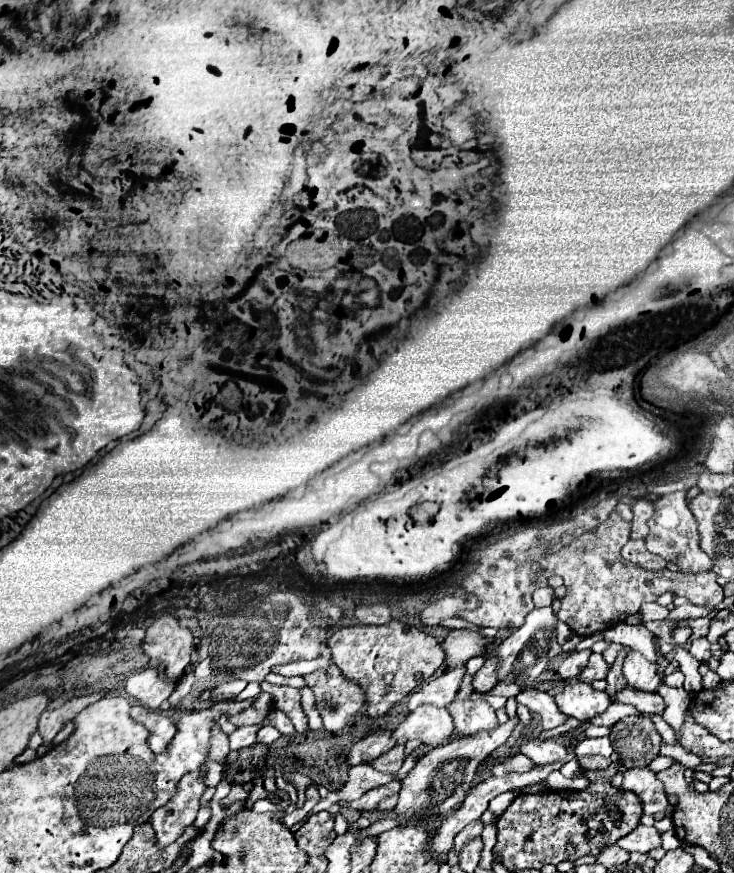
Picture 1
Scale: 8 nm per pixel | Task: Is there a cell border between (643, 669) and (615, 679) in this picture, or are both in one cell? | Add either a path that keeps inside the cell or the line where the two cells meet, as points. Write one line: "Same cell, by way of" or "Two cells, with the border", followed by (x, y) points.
Two cells, with the border (627, 684), (626, 677), (624, 677), (623, 674), (623, 664), (626, 660), (626, 657), (628, 656), (628, 653), (631, 650)

